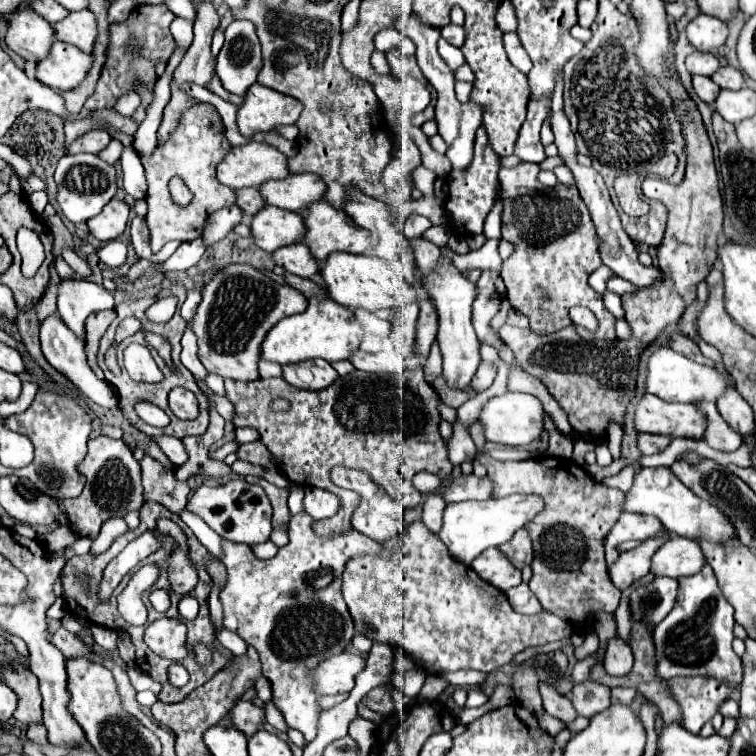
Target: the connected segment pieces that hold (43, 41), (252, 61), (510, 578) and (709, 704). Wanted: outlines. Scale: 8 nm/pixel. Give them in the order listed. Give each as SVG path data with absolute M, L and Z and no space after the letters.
M17 8L11 14L5 42L21 58L31 62L43 60L53 40L55 36L51 24L45 18L37 16L37 12L31 8Z
M247 20L231 22L225 30L225 44L217 56L217 76L223 86L233 94L243 96L257 80L261 66L261 46L255 26Z
M487 548L481 552L481 556L473 560L471 568L501 592L507 592L509 588L521 584L521 570L515 568L499 548Z
M673 678L667 680L667 692L681 708L681 722L693 734L699 734L705 722L709 722L723 700L735 694L735 690L715 678Z

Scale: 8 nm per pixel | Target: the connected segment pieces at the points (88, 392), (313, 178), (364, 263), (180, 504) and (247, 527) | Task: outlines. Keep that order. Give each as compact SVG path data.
M51 314L41 322L41 350L47 358L47 362L57 368L61 374L65 374L85 396L89 396L95 404L103 406L103 408L117 408L117 394L115 390L103 380L97 380L97 376L91 372L91 368L87 366L87 358L83 352L83 342L77 340L77 336L73 336L73 332L69 332L69 326L61 320L61 316Z
M289 174L283 180L267 180L259 186L261 198L269 206L301 212L325 194L325 182L317 174Z
M333 252L319 268L319 276L323 280L323 286L327 288L329 296L355 310L355 308L365 308L369 312L375 312L379 308L399 308L407 302L417 302L417 292L405 282L397 280L397 274L389 270L389 266L371 256L361 256L361 254L347 254L347 252Z
M145 454L141 460L141 480L145 502L159 502L173 514L183 512L187 504L189 486L187 482L177 482L173 478L173 470L165 468L161 462Z
M233 478L221 486L199 486L191 496L187 510L203 518L221 538L237 544L261 544L271 534L271 504L259 484L249 484L243 478Z

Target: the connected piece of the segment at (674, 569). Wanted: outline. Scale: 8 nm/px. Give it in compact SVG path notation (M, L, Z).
M673 538L667 540L651 558L651 572L655 576L681 578L699 572L705 564L703 552L695 540Z

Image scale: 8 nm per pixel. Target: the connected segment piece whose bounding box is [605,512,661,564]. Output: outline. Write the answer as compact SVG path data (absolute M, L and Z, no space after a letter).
M623 512L619 516L619 520L613 524L613 528L609 530L609 534L605 536L607 564L617 560L617 556L619 556L617 546L621 542L627 542L627 540L643 542L643 540L651 538L659 528L661 528L661 522L657 518L653 518L653 516L639 516L639 514Z

